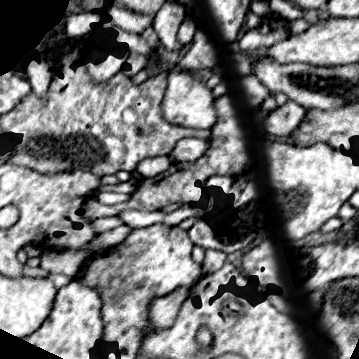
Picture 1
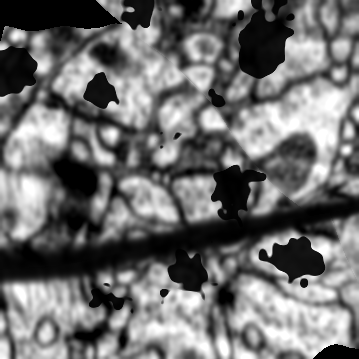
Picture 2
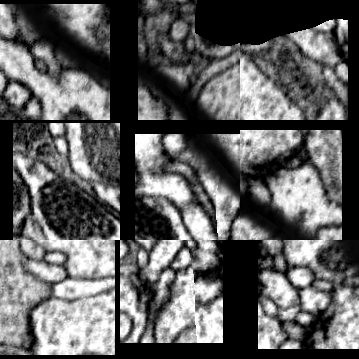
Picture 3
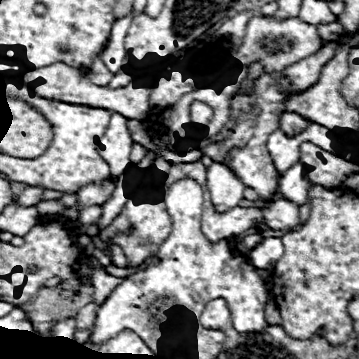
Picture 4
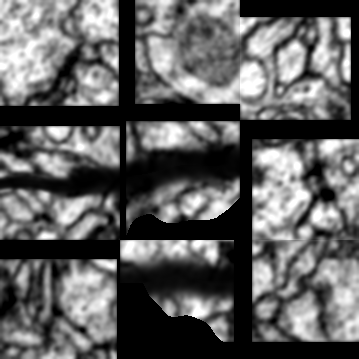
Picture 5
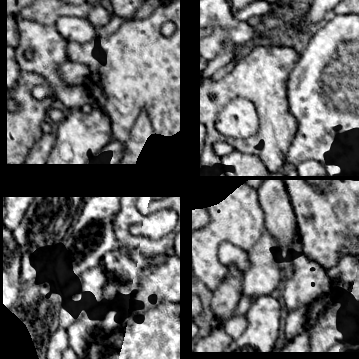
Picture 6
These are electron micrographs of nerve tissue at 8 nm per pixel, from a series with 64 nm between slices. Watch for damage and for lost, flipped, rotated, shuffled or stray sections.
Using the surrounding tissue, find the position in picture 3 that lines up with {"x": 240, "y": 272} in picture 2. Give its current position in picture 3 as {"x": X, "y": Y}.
{"x": 133, "y": 266}

